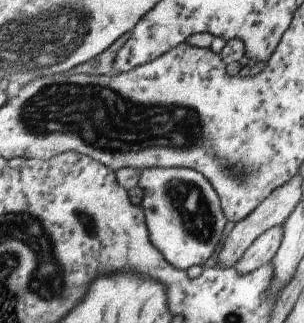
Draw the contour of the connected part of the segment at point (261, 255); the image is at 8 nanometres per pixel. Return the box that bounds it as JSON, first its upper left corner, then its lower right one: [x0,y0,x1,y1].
[235,226,283,274]

